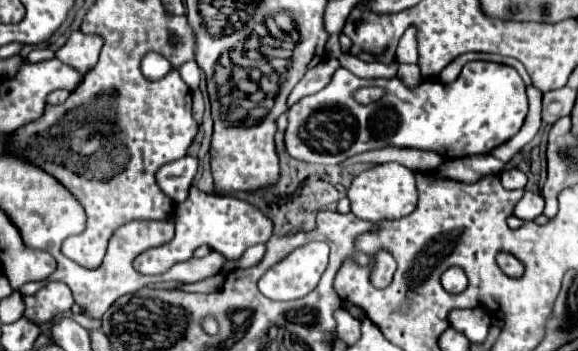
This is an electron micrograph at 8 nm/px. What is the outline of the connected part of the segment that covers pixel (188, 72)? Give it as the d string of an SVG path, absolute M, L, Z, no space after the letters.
M195 60L187 62L185 66L181 66L181 68L179 68L179 72L181 72L181 76L183 76L185 84L187 84L191 90L199 88L199 80L201 80L201 68L197 66L197 62L195 62Z

